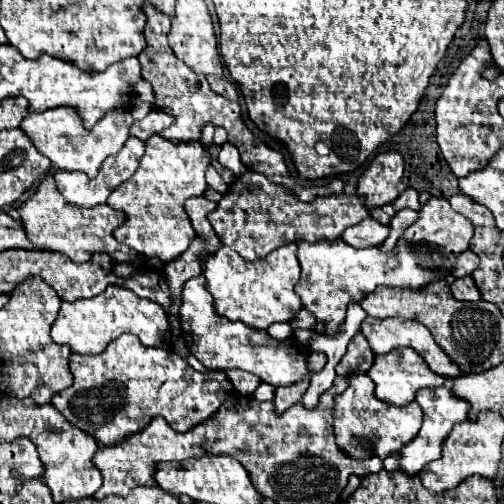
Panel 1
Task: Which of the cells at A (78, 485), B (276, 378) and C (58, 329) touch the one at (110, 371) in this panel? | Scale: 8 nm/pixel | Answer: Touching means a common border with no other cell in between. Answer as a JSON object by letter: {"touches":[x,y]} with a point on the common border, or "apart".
{"A":{"touches":[74,424]},"B":{"touches":[216,369]},"C":{"touches":[119,336]}}

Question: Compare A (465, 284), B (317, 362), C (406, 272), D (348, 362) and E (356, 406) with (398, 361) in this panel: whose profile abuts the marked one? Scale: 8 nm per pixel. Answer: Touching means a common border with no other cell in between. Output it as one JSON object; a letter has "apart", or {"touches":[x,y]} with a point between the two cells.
{"A":"apart","B":"apart","C":"apart","D":{"touches":[370,364]},"E":{"touches":[382,400]}}

